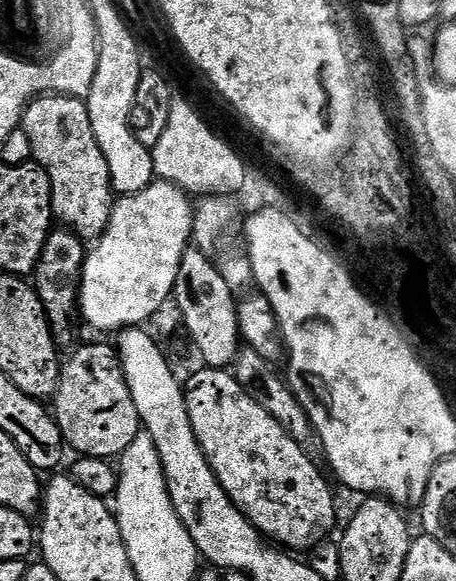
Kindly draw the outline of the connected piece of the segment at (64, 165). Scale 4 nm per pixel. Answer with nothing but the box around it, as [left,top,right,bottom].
[21,94,116,242]

